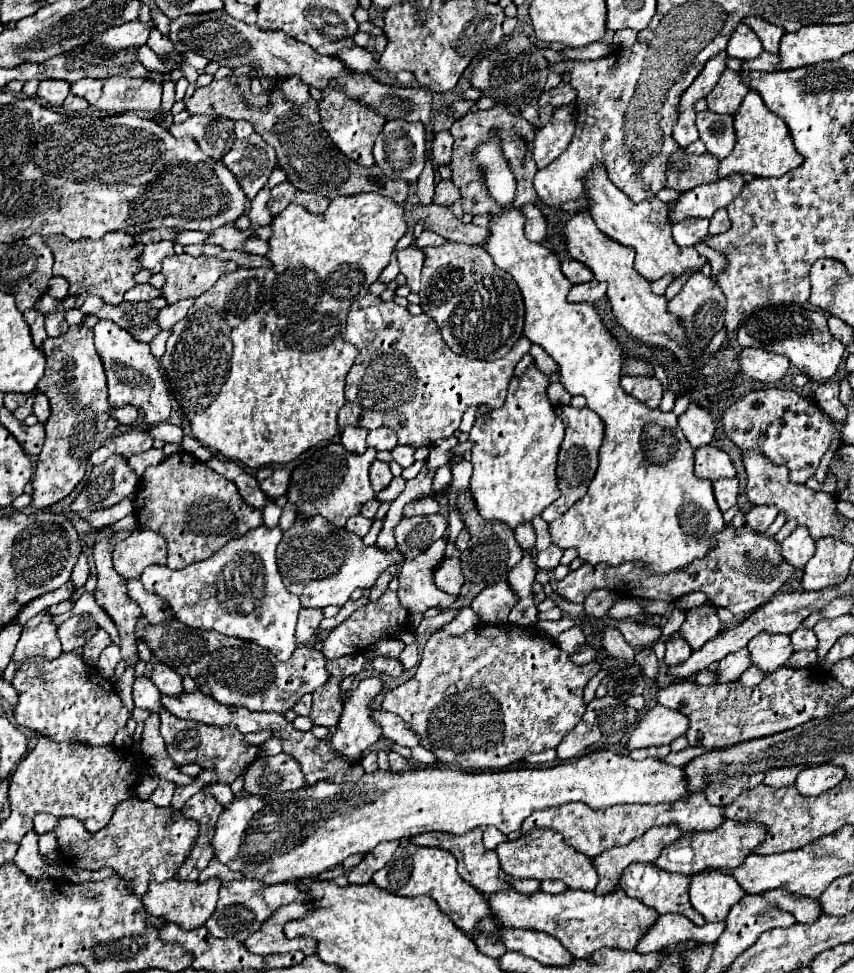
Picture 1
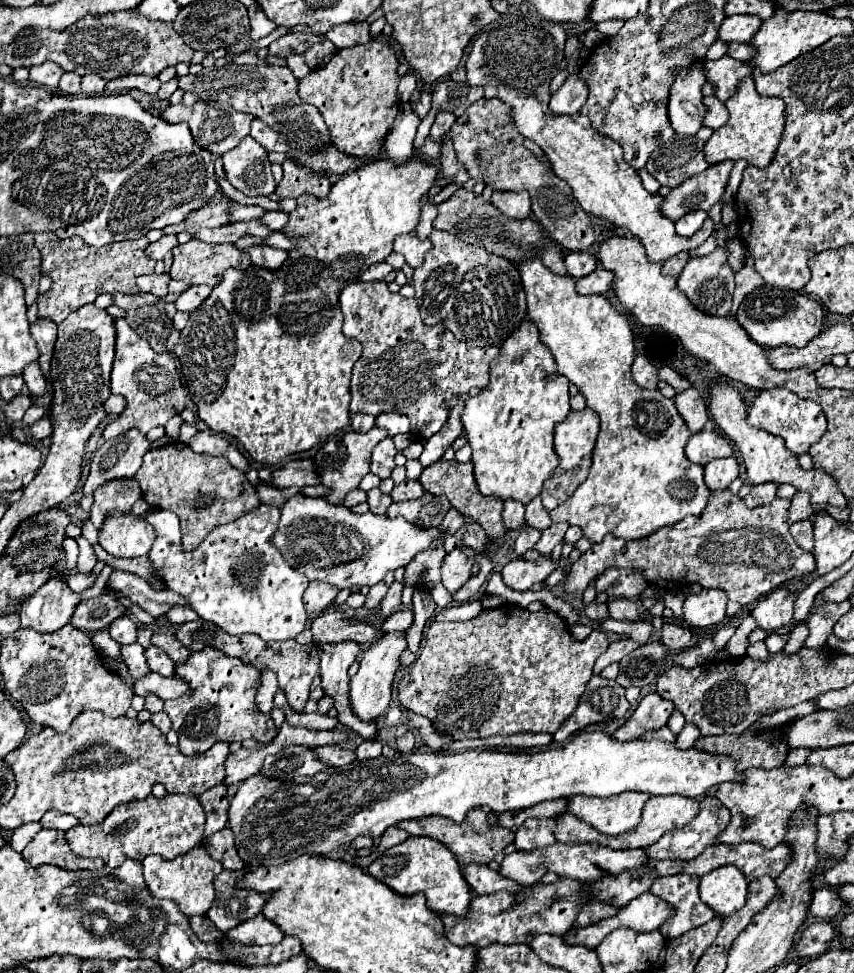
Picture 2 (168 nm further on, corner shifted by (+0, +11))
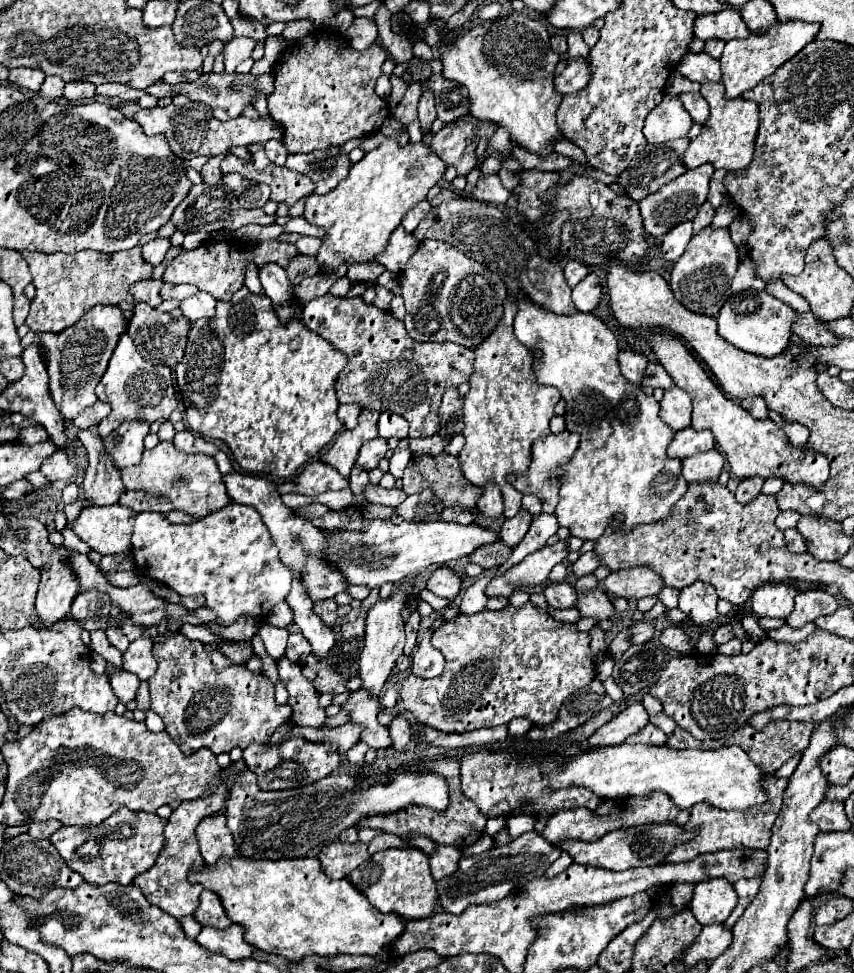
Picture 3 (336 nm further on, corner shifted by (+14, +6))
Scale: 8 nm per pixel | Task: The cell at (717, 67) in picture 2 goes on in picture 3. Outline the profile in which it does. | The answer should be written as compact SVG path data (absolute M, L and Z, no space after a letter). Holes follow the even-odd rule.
M686 53L678 65L678 71L696 83L706 83L706 81L720 81L720 61L712 59L708 53Z

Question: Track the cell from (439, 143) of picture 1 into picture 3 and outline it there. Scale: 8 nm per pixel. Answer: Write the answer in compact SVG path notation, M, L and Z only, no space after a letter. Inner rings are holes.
M426 81L422 83L422 99L420 99L420 105L418 105L418 115L420 115L420 125L422 125L422 131L424 133L430 133L430 127L436 119L436 109L434 109L434 95L428 91L426 87Z

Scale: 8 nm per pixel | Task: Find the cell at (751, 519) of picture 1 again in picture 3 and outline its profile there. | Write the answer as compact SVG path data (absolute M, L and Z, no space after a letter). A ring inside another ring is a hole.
M752 477L752 479L748 479L748 481L740 481L740 483L738 483L738 489L736 489L736 493L734 493L734 495L736 495L736 501L740 501L742 505L754 501L754 499L760 495L762 485L764 485L764 481L760 481L760 479L756 479L756 477Z

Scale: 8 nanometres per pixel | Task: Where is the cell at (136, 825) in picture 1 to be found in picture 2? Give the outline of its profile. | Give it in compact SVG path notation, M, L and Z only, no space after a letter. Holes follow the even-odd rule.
M168 794L166 798L146 798L132 804L120 804L98 826L74 826L66 830L66 842L70 850L82 858L102 858L106 866L118 868L128 858L146 858L158 854L174 860L174 856L186 854L190 848L200 846L204 840L204 810L194 796Z

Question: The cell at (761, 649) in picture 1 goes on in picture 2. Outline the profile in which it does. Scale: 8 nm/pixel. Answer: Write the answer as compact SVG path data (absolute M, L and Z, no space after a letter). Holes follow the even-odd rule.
M778 588L756 604L756 608L752 610L752 616L756 618L760 628L772 634L780 626L788 626L792 622L794 602L796 602L796 596L792 592Z

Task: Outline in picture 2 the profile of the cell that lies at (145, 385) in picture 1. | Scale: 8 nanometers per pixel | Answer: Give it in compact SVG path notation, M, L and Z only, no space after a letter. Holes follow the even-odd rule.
M124 318L116 320L116 358L110 388L112 394L126 398L126 408L112 424L106 426L106 440L124 434L130 428L138 428L142 434L146 434L154 426L164 426L172 416L180 414L186 408L186 392L178 378L176 358L172 354L154 352L148 340L138 336Z

